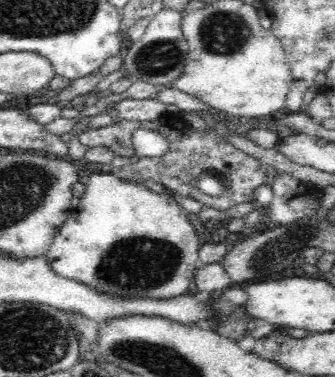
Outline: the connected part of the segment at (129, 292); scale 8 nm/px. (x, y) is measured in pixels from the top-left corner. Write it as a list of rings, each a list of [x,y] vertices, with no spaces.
[[[103,169],[89,175],[80,204],[76,206],[74,214],[58,228],[44,255],[55,274],[98,288],[102,293],[120,297],[169,299],[193,288],[195,273],[200,266],[198,250],[202,242],[190,223],[188,213],[174,198],[151,192],[138,183],[125,182]]]

